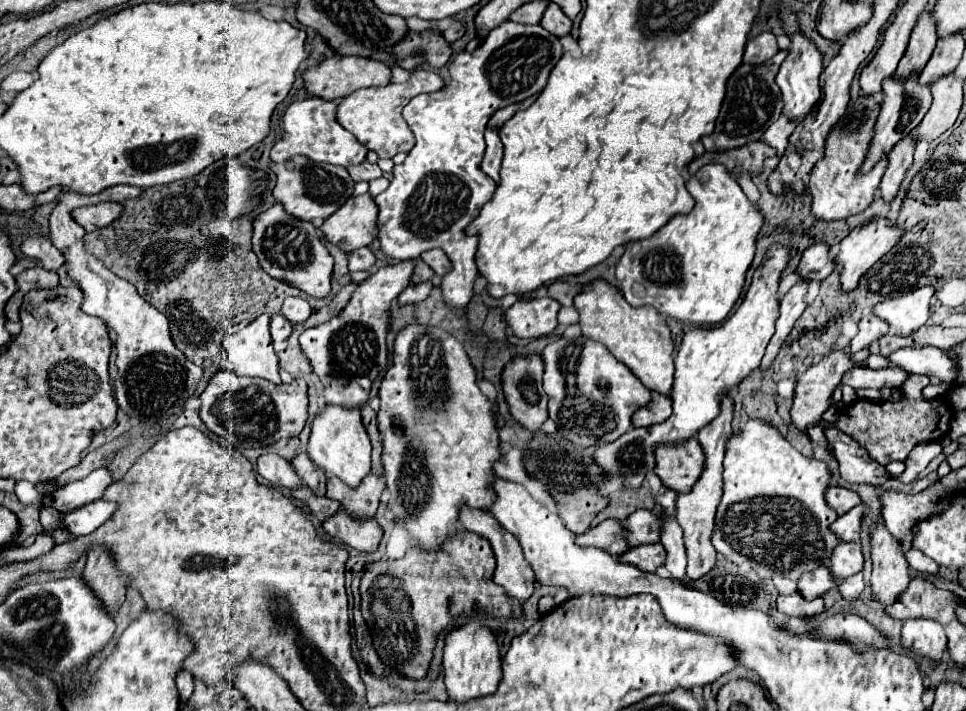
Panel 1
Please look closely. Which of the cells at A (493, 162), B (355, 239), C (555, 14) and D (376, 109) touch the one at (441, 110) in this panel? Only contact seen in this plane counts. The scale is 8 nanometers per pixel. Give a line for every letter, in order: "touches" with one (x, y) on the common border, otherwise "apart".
A: touches (483, 157)
B: touches (377, 216)
C: touches (548, 31)
D: touches (406, 120)

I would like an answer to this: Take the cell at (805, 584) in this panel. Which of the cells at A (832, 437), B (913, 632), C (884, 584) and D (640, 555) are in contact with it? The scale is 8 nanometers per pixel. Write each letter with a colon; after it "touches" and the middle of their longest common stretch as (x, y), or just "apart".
A: apart
B: apart
C: apart
D: apart

